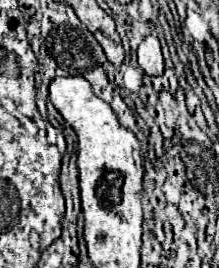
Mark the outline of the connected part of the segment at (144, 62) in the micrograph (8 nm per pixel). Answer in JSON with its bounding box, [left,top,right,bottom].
[137,36,165,76]

